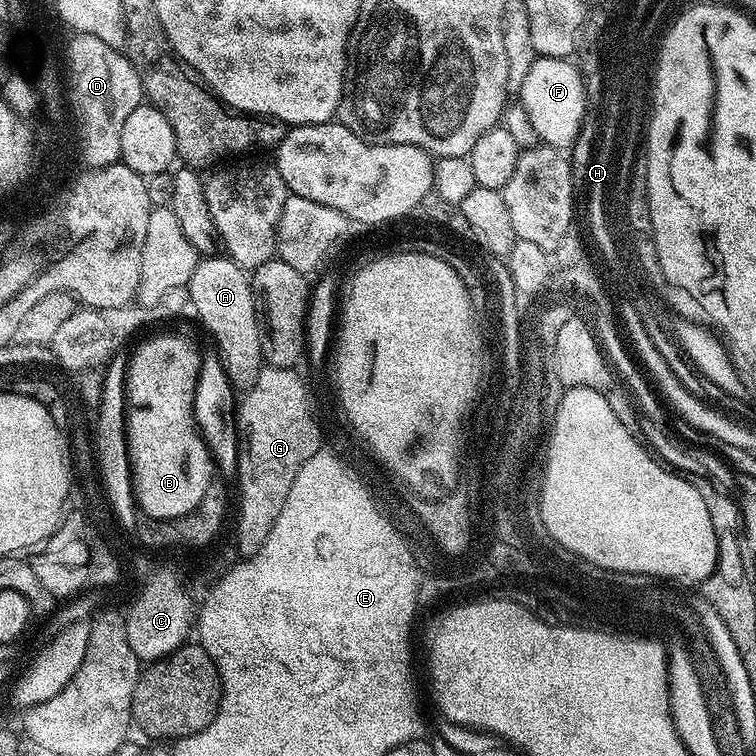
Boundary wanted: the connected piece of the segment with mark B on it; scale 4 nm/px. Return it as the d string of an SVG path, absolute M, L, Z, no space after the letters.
M156 336L153 340L143 341L139 347L140 356L136 356L136 364L132 364L132 460L136 460L136 481L133 484L140 484L140 500L144 500L144 505L139 511L158 521L178 519L199 506L207 486L214 479L212 453L209 452L208 446L200 434L200 429L196 427L196 415L194 414L194 394L196 393L196 383L200 377L202 352L201 349L196 349L184 336Z

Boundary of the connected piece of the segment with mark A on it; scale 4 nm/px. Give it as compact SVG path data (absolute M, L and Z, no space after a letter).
M217 254L197 259L194 274L190 274L187 287L191 311L196 311L205 330L216 339L214 348L220 354L220 361L230 384L237 393L248 392L254 382L258 382L258 374L266 366L249 273L227 255Z

